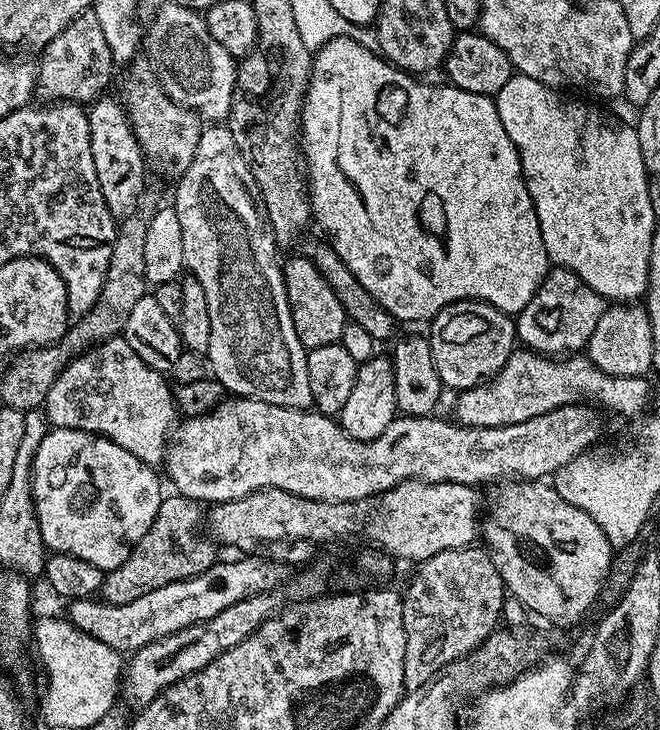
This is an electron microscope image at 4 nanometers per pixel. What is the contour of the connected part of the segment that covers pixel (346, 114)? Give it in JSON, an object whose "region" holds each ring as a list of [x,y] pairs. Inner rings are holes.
{"region":[[[339,36],[315,49],[312,58],[312,73],[308,76],[308,92],[304,96],[304,108],[300,111],[299,142],[306,165],[308,200],[312,204],[314,224],[326,235],[326,243],[331,246],[350,266],[350,274],[374,294],[378,306],[392,315],[393,320],[424,320],[430,322],[446,306],[463,300],[487,300],[490,306],[509,314],[518,314],[534,298],[538,286],[548,273],[550,261],[546,246],[542,242],[542,230],[538,226],[538,214],[526,190],[518,150],[510,142],[510,134],[502,127],[498,118],[496,101],[491,96],[470,94],[447,83],[442,86],[424,83],[423,79],[409,74],[403,68],[388,63],[377,51],[359,44],[359,39]]]}

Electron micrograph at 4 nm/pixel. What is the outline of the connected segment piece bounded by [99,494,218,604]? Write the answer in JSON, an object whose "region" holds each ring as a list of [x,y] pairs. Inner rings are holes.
{"region":[[[165,495],[161,499],[156,521],[132,547],[130,558],[126,558],[122,566],[106,573],[104,584],[99,590],[104,603],[134,602],[134,598],[142,598],[142,594],[150,594],[150,590],[158,590],[158,586],[194,578],[202,574],[202,570],[206,570],[211,564],[217,563],[217,545],[207,535],[199,536],[199,532],[202,532],[201,505],[185,496],[171,495]]]}

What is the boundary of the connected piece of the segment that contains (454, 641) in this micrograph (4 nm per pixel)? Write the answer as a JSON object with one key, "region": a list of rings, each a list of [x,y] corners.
{"region":[[[483,547],[442,550],[442,554],[434,554],[417,568],[408,589],[402,592],[406,630],[404,687],[408,690],[427,688],[455,660],[469,656],[491,632],[497,631],[506,599],[502,574],[494,566],[492,553]]]}

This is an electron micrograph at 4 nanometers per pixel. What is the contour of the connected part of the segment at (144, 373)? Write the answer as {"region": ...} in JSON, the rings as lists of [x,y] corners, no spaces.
{"region":[[[123,335],[112,336],[81,352],[60,371],[46,394],[42,411],[52,428],[105,436],[118,442],[122,450],[130,450],[130,454],[144,464],[160,466],[178,420],[174,392],[167,383],[161,373],[146,366],[146,362],[130,350],[130,342],[126,342]]]}

